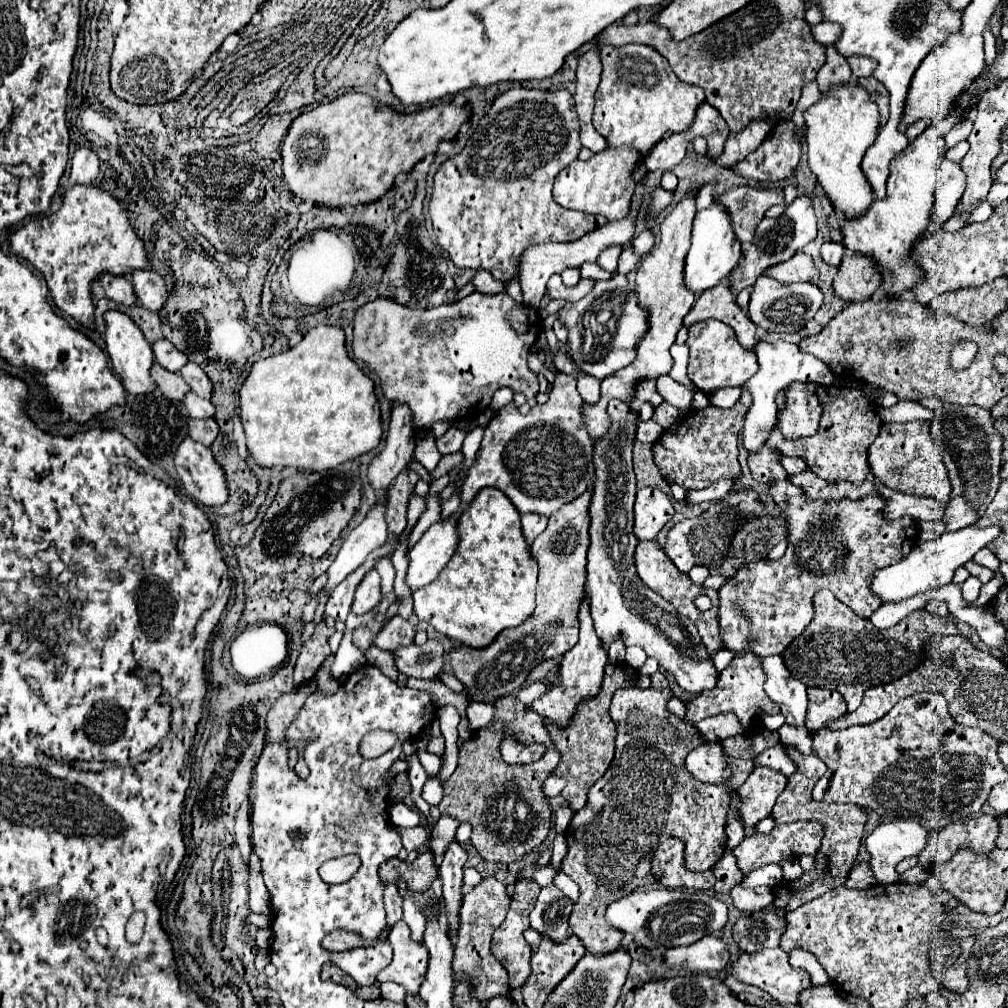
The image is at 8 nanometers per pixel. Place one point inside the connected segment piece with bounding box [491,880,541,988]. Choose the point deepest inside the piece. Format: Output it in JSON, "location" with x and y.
{"location":[509,946]}

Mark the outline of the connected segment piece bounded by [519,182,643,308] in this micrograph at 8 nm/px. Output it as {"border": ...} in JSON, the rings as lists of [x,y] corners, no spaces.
{"border":[[[639,182],[637,190],[633,194],[631,212],[621,222],[607,222],[605,226],[597,226],[595,232],[587,232],[587,236],[583,236],[583,240],[575,240],[571,244],[547,242],[547,244],[535,244],[535,246],[527,248],[523,258],[521,258],[521,268],[519,268],[519,278],[521,278],[521,288],[523,288],[523,302],[527,306],[531,306],[531,308],[539,308],[539,302],[541,302],[541,298],[545,294],[547,280],[553,274],[561,274],[565,268],[579,268],[583,262],[597,262],[599,254],[605,248],[609,248],[613,244],[629,242],[633,238],[633,232],[635,232],[635,214],[641,208],[641,200],[643,200],[643,186]]]}

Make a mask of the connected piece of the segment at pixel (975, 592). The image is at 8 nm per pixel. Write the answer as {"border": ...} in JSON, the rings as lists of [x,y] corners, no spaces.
{"border":[[[969,578],[969,580],[961,586],[961,590],[963,590],[963,598],[965,598],[967,602],[973,602],[973,600],[979,596],[979,588],[981,588],[979,578]]]}

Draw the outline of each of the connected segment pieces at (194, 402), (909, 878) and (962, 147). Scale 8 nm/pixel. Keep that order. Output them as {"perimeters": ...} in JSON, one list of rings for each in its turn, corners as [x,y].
{"perimeters":[[[[187,392],[187,396],[183,398],[183,406],[187,408],[191,418],[211,418],[215,408],[209,400],[199,398],[195,392]]],[[[915,866],[915,868],[901,874],[901,880],[907,882],[907,884],[923,884],[927,878],[929,878],[929,874],[919,866]]],[[[963,140],[953,146],[953,148],[947,152],[947,158],[951,158],[951,160],[954,162],[961,162],[961,158],[965,156],[969,148],[970,145],[967,140]]]]}

